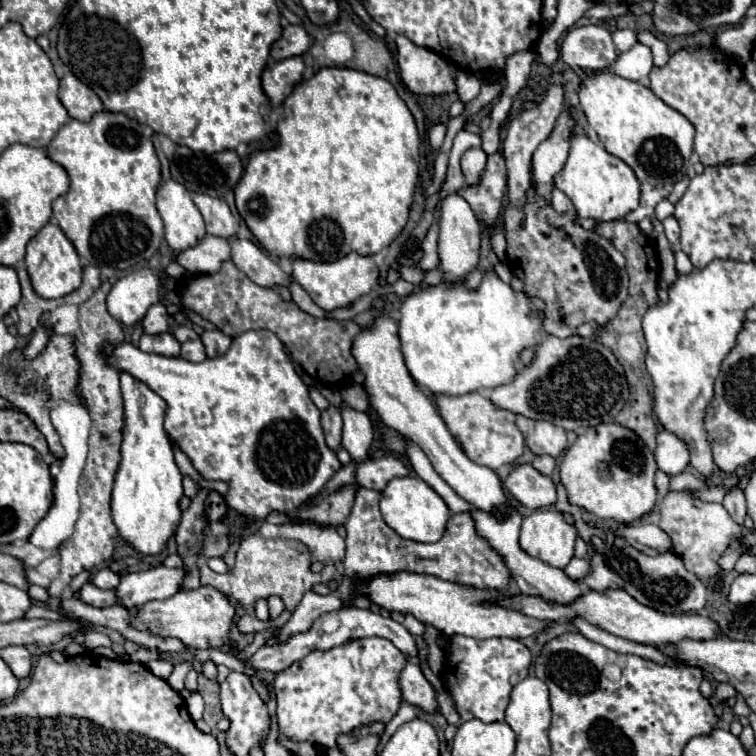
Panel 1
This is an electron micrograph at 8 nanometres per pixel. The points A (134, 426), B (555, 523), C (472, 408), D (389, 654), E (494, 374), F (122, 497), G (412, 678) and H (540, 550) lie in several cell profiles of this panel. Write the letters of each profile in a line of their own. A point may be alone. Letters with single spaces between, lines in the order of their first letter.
A F
B H
C
D
E
G

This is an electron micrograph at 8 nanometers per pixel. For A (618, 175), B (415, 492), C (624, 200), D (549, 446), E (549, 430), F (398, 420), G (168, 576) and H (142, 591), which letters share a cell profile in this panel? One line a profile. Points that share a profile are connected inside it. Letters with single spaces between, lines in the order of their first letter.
A C
B
D E
F
G H

